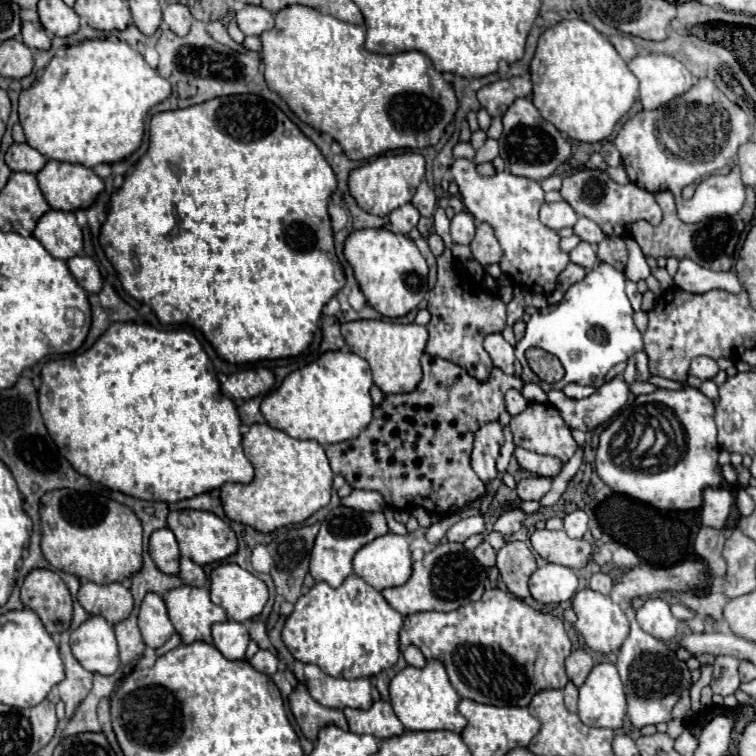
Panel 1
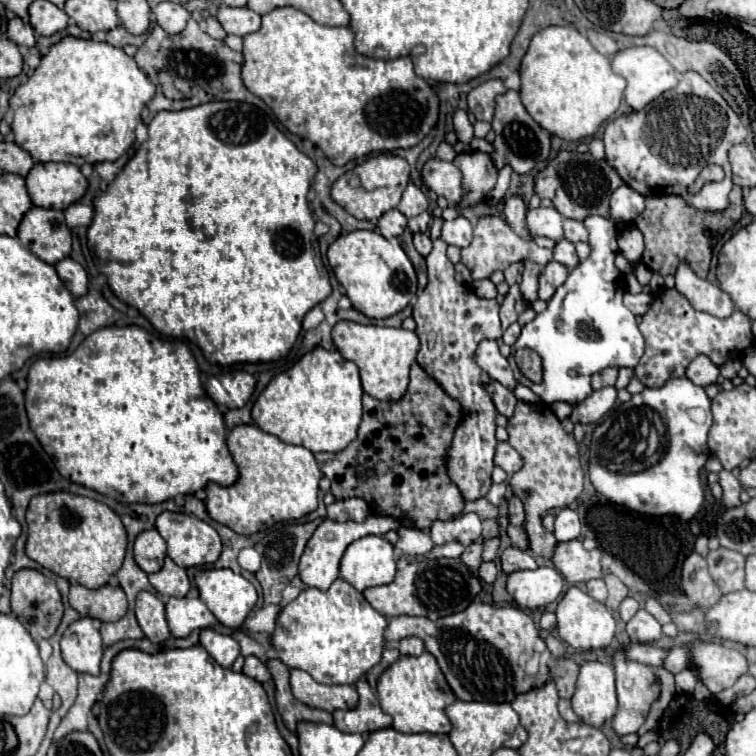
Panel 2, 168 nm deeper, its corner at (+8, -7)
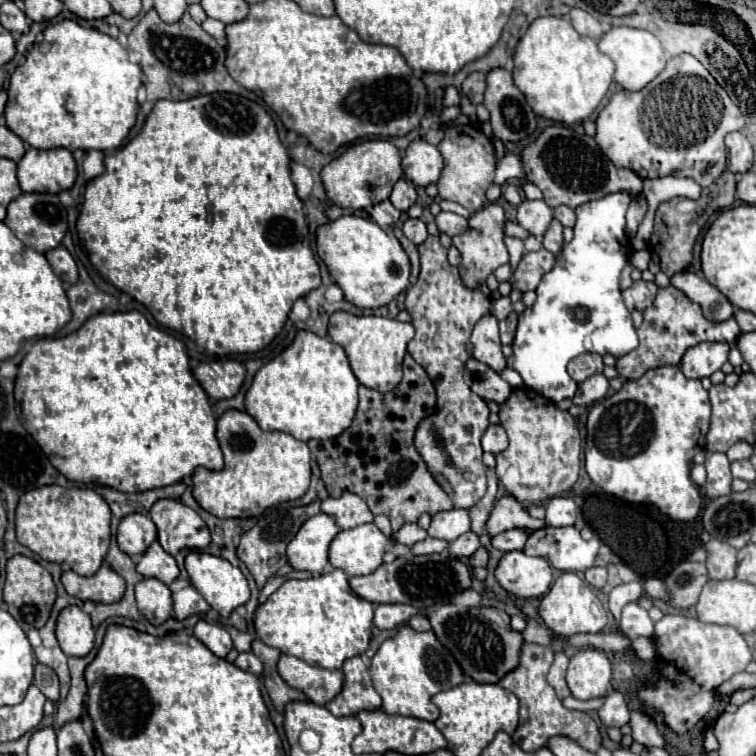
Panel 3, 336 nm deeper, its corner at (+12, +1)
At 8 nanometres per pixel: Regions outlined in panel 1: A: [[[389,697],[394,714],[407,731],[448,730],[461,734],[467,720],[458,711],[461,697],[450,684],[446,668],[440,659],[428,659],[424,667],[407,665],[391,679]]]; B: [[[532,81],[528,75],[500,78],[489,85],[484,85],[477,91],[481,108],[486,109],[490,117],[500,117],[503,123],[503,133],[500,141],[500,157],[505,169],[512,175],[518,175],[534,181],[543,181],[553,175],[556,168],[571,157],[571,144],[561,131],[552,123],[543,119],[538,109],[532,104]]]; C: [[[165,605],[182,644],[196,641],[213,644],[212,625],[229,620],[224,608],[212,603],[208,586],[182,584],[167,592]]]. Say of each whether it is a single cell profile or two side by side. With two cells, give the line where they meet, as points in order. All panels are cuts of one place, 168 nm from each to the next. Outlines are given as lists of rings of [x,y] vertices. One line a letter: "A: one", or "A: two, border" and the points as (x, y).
A: one
B: two, border (530, 99), (519, 96), (507, 108), (502, 117)
C: one

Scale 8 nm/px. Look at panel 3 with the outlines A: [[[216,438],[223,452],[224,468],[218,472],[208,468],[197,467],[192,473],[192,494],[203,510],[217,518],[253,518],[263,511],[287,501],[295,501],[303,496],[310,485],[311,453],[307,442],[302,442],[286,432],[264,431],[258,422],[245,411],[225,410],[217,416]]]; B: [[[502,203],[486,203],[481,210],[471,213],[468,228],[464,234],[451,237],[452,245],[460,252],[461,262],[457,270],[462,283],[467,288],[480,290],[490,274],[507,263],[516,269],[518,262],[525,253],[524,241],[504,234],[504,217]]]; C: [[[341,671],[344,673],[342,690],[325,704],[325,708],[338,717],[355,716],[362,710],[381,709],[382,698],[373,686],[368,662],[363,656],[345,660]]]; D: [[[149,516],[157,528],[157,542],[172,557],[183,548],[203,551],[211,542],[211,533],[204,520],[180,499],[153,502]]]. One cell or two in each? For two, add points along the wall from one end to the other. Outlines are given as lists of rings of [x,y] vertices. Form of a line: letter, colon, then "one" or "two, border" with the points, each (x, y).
A: one
B: two, border (504, 234), (503, 241), (508, 253), (509, 262)
C: one
D: one

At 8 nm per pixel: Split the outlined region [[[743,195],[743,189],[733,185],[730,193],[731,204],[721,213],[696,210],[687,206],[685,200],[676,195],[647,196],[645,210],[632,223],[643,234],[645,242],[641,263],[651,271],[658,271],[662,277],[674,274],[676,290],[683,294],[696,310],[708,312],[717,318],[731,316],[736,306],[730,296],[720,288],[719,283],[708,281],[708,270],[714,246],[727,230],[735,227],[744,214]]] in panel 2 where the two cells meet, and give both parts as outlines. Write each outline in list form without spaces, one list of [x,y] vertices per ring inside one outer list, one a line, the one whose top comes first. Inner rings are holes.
[[[733,185],[730,193],[731,204],[721,213],[696,210],[687,206],[685,200],[676,195],[645,197],[645,210],[632,223],[643,234],[645,242],[641,263],[665,277],[668,274],[675,274],[679,263],[686,262],[700,278],[707,278],[714,246],[727,230],[735,227],[744,214],[743,195],[743,189]]]
[[[686,262],[679,263],[675,272],[675,287],[696,310],[708,312],[717,318],[732,315],[736,306],[730,296],[707,278],[700,278]]]

